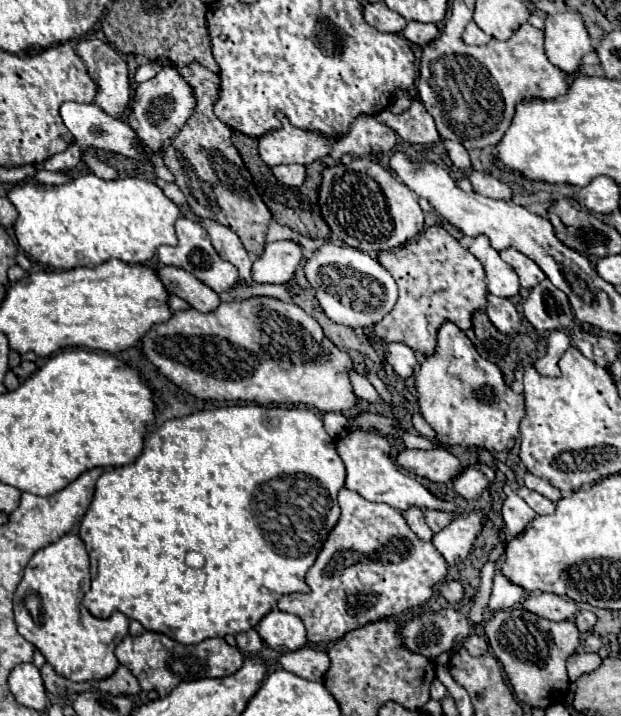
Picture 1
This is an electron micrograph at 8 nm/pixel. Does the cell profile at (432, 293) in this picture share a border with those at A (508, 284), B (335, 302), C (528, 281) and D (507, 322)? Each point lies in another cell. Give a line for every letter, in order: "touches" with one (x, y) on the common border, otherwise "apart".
A: touches (481, 265)
B: touches (397, 289)
C: apart
D: touches (486, 301)

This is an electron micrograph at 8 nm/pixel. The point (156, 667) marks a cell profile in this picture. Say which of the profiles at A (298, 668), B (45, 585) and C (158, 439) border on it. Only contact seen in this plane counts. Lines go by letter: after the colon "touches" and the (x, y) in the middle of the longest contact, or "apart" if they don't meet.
A: apart
B: touches (115, 648)
C: touches (179, 641)

